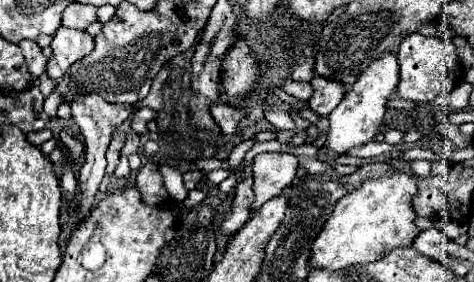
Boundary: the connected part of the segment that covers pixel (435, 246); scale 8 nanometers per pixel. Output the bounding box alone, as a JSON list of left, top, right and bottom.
[412,227,456,263]

